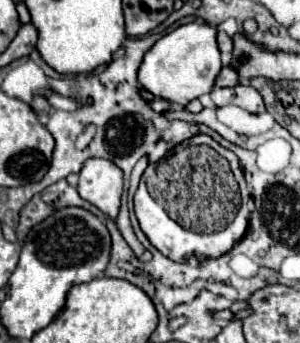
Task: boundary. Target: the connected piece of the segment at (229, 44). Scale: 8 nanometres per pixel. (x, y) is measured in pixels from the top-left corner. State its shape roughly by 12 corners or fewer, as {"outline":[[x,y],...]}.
{"outline":[[219,31],[217,41],[223,65],[233,57],[233,39]]}

